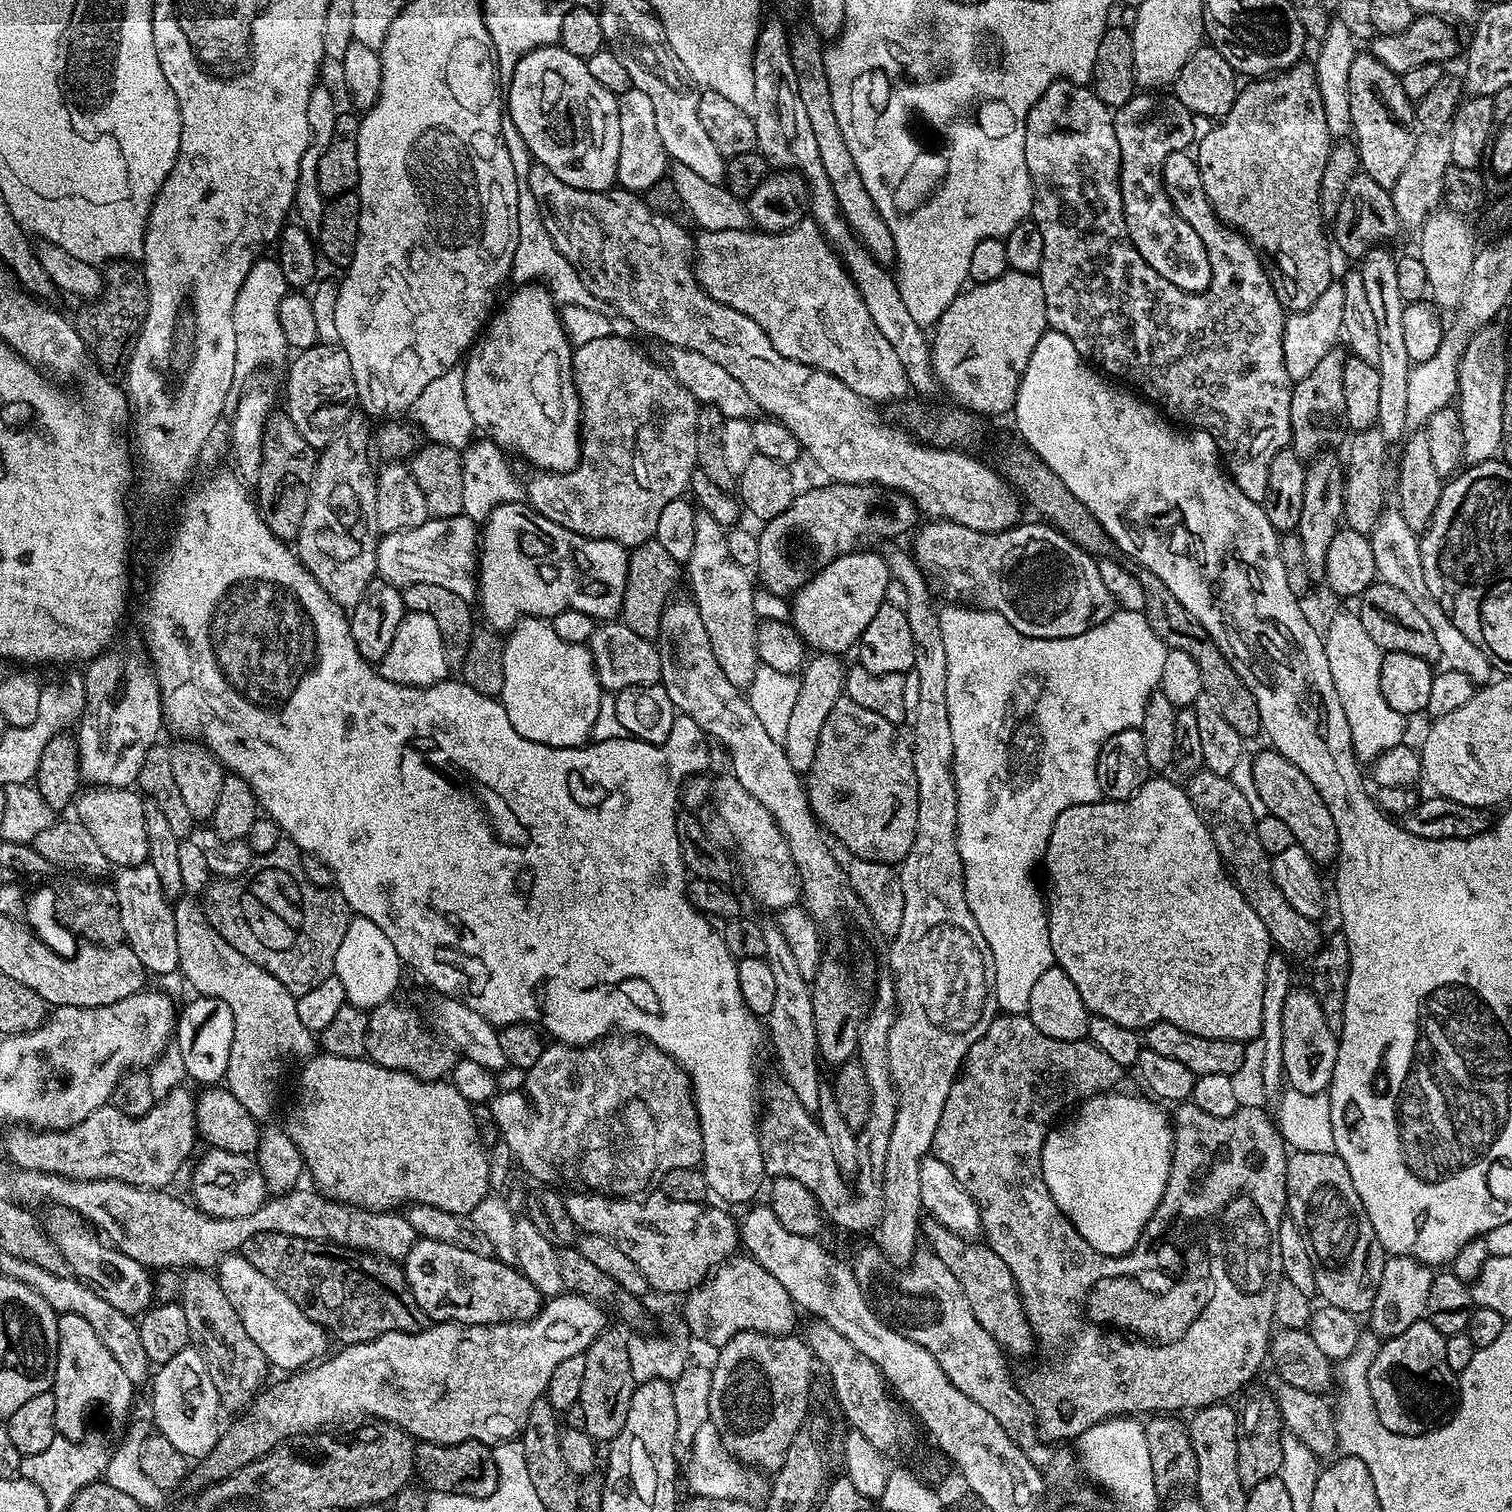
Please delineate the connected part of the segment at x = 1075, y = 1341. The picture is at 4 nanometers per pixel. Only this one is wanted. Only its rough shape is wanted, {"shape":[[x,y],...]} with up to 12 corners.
{"shape":[[1000,1014],[932,1152],[1036,1336],[1041,1440],[1227,1401],[1268,1360],[1289,1153],[1174,1112],[1124,1256],[1052,1201],[1092,1041]]}

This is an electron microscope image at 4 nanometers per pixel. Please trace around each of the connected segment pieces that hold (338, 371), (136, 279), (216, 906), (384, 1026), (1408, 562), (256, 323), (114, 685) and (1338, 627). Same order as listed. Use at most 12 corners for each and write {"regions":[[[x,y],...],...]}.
{"regions":[[[346,350],[297,351],[282,400],[309,446],[326,447],[353,415]],[[143,271],[102,275],[106,295],[74,323],[101,373],[123,373],[150,310]],[[282,838],[213,879],[205,916],[295,997],[335,973],[354,915]],[[408,1004],[368,1012],[366,1056],[443,1080],[458,1053]],[[1398,510],[1370,539],[1377,577],[1398,586],[1430,622],[1440,660],[1477,686],[1486,654],[1450,622],[1422,574],[1420,536]],[[257,258],[234,310],[234,378],[289,355],[276,259]],[[149,657],[87,665],[75,733],[89,785],[139,781],[161,739]],[[1355,611],[1322,635],[1357,761],[1403,744],[1382,653]]]}

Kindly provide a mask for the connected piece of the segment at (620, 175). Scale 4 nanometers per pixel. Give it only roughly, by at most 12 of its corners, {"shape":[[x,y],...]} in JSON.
{"shape":[[618,96],[616,184],[633,194],[665,179],[668,152],[654,105]]}

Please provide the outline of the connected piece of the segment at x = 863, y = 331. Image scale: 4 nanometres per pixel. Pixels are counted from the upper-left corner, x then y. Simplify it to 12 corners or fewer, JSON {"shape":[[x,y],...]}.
{"shape":[[805,218],[701,231],[710,298],[778,354],[869,402],[909,395],[898,354]]}

